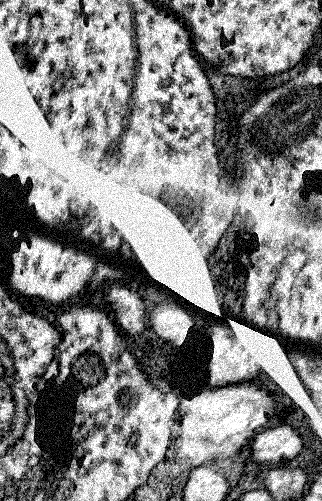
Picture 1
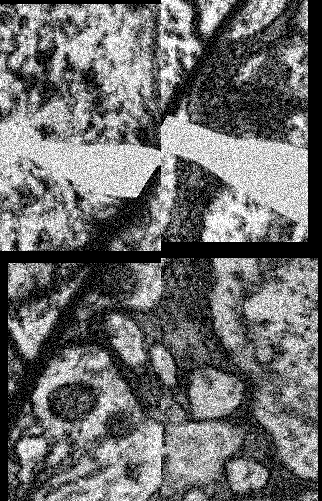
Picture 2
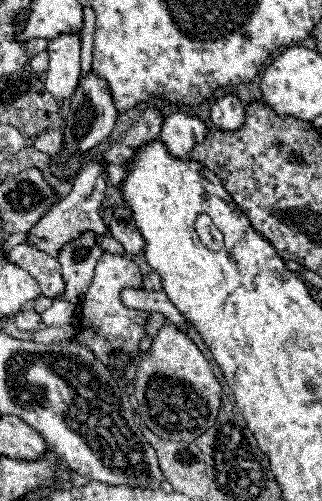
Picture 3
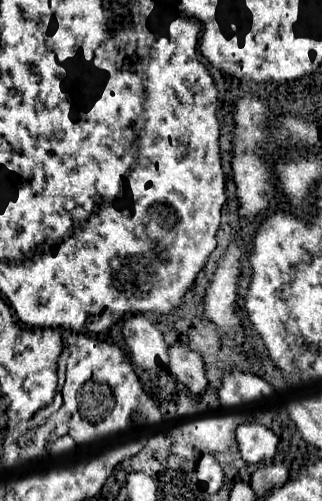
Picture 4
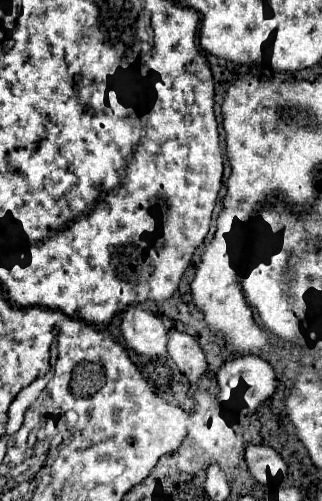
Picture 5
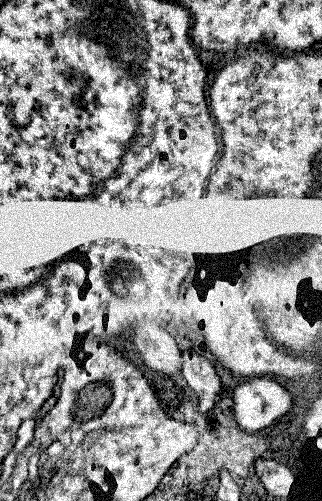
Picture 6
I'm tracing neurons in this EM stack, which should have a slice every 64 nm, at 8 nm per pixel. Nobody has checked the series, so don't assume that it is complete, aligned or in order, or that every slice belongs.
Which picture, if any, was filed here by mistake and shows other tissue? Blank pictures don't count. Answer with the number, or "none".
3

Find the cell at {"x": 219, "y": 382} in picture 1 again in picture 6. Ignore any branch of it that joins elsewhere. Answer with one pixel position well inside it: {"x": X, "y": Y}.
{"x": 260, "y": 403}

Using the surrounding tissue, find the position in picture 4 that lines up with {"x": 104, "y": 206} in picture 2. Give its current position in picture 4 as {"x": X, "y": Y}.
{"x": 93, "y": 178}

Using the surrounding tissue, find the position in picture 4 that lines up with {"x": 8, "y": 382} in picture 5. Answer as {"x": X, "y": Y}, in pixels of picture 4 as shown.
{"x": 16, "y": 408}

